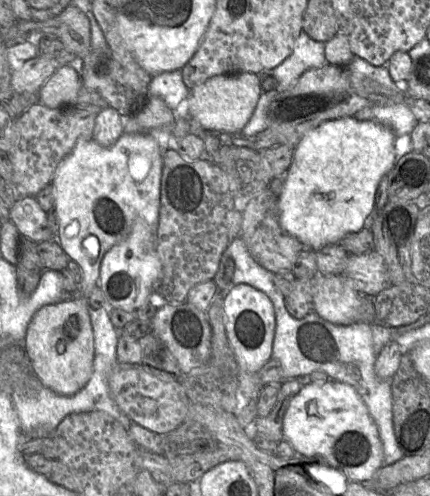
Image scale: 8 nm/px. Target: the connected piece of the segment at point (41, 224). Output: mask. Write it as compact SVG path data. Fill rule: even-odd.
M23 196L9 209L10 221L21 236L36 243L54 239L46 212L39 206L36 197Z

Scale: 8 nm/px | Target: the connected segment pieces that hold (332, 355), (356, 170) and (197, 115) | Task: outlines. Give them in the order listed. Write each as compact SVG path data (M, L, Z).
M239 238L239 251L232 253L234 262L232 283L248 284L270 298L276 319L272 358L280 362L284 380L308 377L314 371L323 371L330 379L354 387L378 429L383 445L383 465L391 465L402 459L405 455L398 446L394 434L391 382L380 379L374 371L377 354L372 338L373 322L338 326L323 319L314 310L302 319L293 318L286 309L285 296L274 285L274 273L259 265L250 255L242 238Z
M343 117L324 121L319 126L308 131L295 146L292 162L284 175L283 188L278 195L278 217L281 227L303 244L303 250L307 247L307 249L313 251L319 250L328 244L339 244L346 235L360 231L364 226L366 217L374 209L380 180L394 167L397 161L400 142L389 127L371 120L357 120L355 117Z
M237 72L215 75L190 90L185 109L205 131L241 132L252 116L262 93L259 75Z

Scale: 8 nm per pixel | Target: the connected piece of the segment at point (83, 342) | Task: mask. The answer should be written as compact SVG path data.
M86 299L60 300L41 307L27 327L22 346L31 374L45 387L73 395L89 381L94 361L94 337Z

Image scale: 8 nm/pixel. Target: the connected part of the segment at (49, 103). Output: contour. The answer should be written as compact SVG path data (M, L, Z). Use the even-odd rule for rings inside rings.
M70 65L59 67L39 90L38 102L49 108L72 105L82 87L80 74Z

